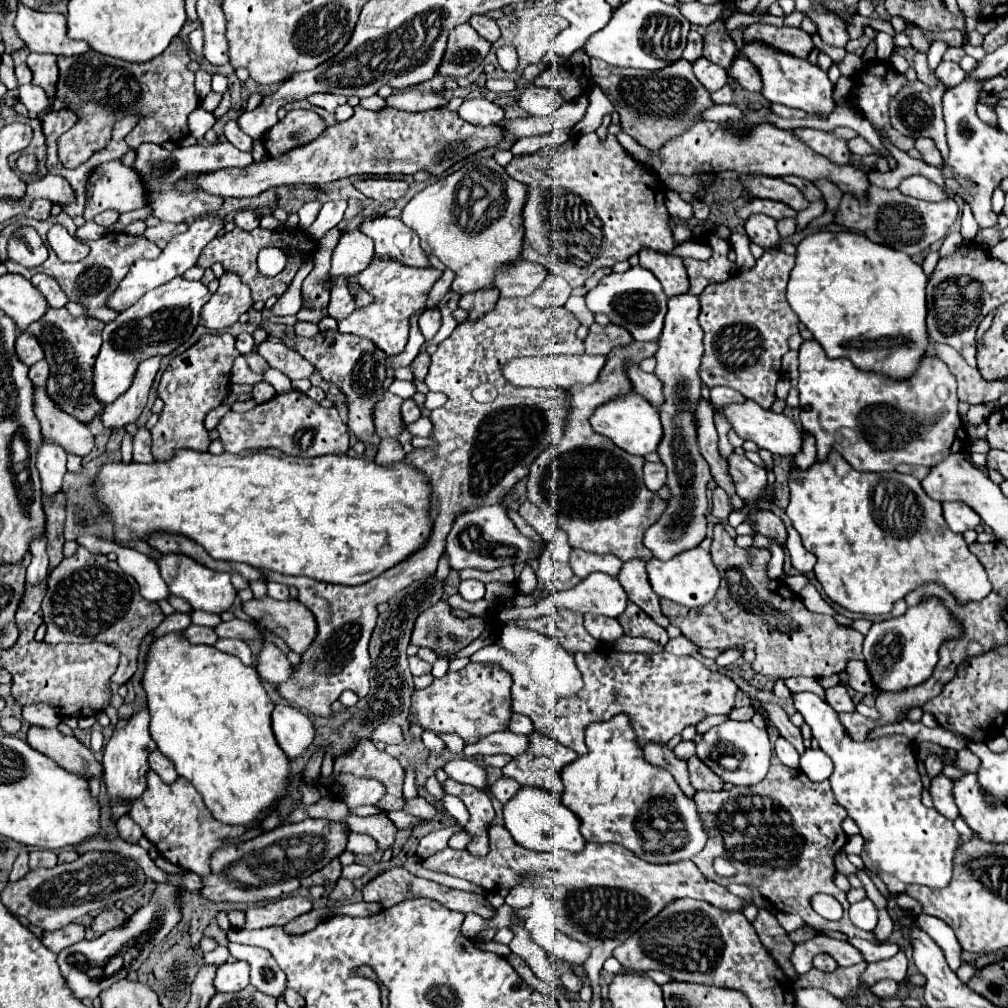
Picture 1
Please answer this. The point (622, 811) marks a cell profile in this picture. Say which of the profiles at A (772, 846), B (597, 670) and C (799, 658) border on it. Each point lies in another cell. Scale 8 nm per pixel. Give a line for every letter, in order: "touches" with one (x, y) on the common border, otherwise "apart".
A: touches (704, 827)
B: touches (608, 720)
C: apart

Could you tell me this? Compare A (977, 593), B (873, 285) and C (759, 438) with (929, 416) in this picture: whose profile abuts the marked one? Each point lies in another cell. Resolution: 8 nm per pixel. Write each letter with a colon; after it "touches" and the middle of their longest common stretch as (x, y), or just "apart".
A: touches (842, 459)
B: touches (865, 369)
C: touches (802, 441)

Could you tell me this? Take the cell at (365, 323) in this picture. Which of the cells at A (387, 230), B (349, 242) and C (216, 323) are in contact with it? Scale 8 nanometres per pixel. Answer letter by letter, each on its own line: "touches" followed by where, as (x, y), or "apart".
A: touches (402, 261)
B: touches (367, 267)
C: apart

